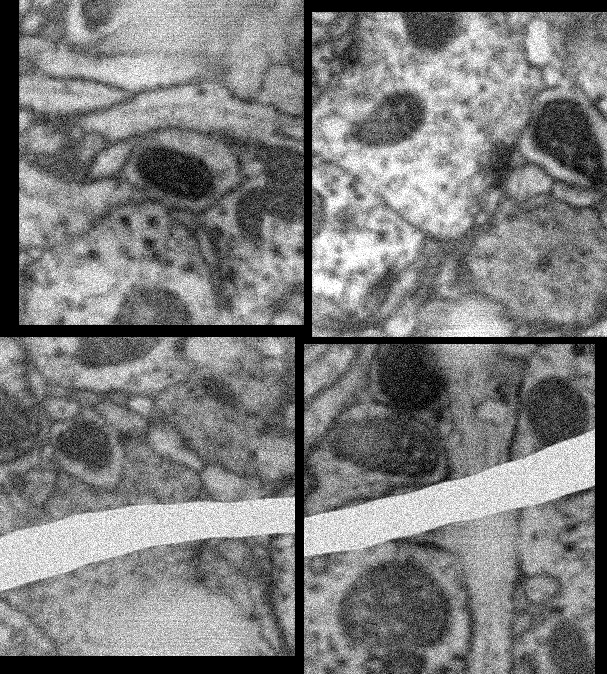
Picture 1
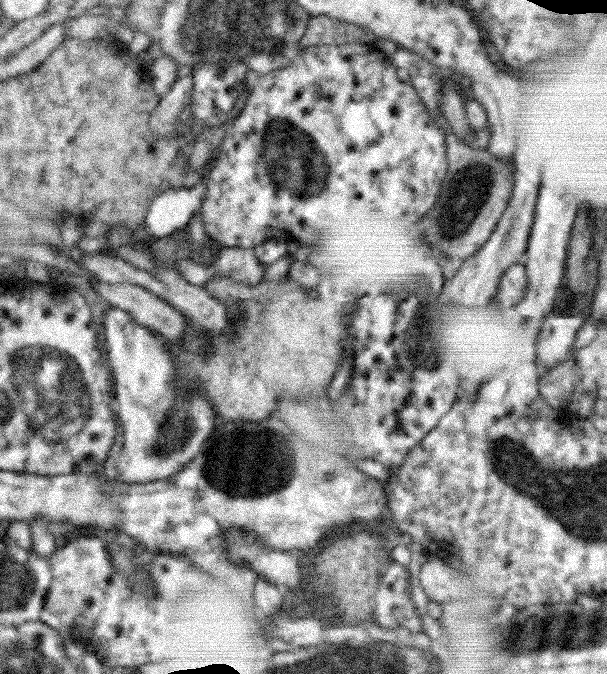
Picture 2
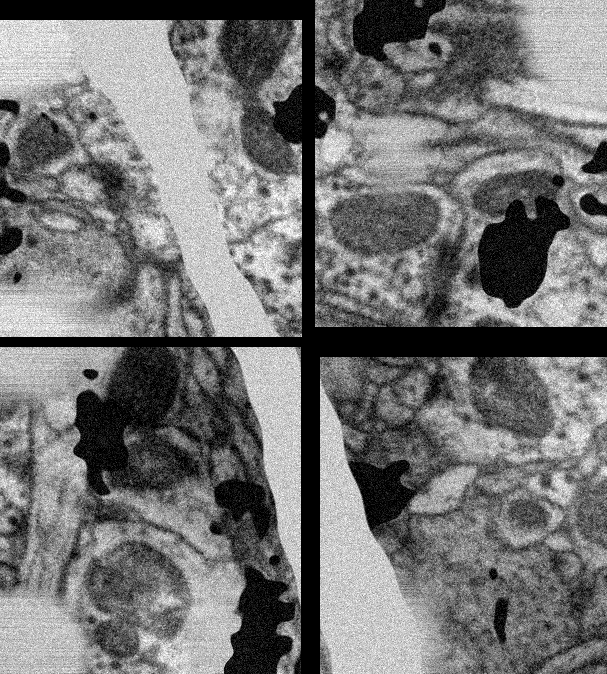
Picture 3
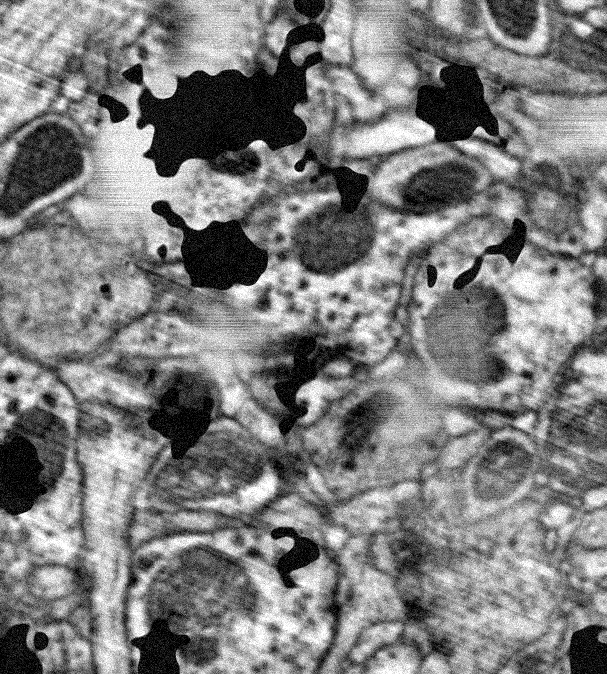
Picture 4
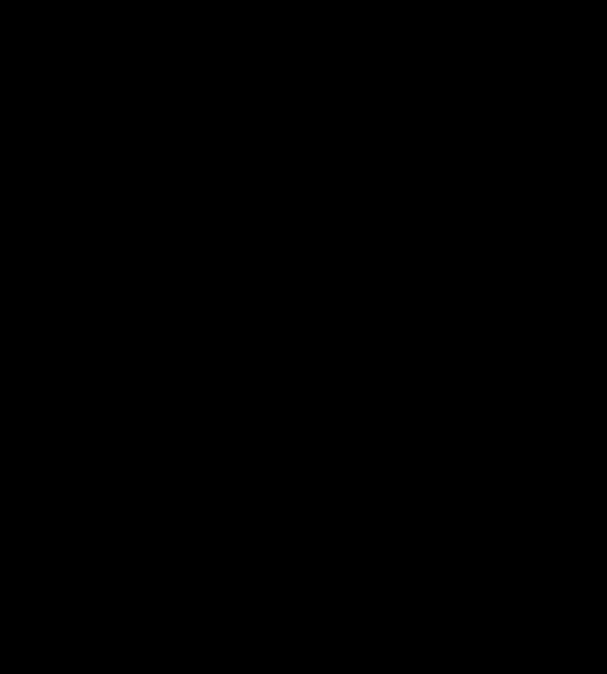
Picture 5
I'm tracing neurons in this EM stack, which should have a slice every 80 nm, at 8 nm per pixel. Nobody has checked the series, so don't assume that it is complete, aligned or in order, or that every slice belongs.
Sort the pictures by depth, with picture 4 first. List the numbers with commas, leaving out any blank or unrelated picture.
4, 1, 3, 2

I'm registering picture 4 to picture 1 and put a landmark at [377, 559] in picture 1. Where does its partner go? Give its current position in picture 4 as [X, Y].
[223, 548]

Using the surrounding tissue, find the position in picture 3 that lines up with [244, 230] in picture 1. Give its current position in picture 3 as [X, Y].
[426, 237]

